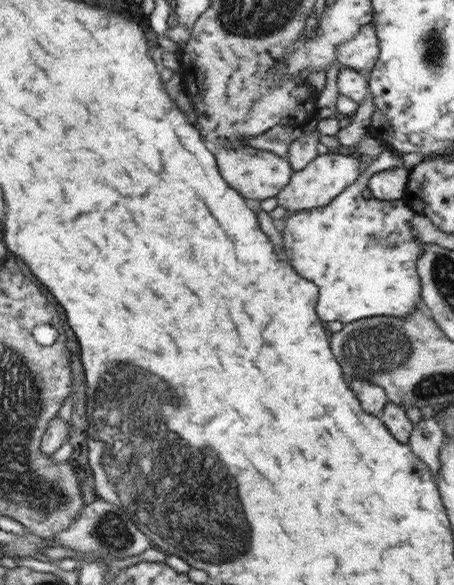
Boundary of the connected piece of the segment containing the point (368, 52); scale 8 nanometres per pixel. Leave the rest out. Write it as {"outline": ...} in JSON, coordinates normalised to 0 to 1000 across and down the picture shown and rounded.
{"outline":[[[800,43],[800,50],[782,56],[773,70],[747,75],[738,89],[744,111],[786,121],[822,116],[833,101],[833,65],[826,67],[826,60],[830,56],[822,56],[817,43]]]}

